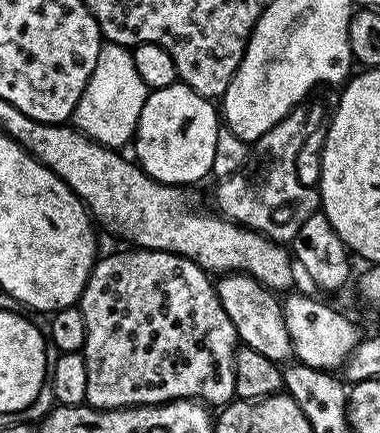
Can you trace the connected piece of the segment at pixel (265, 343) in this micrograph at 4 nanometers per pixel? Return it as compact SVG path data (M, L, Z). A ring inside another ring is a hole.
M225 274L215 283L215 287L218 300L226 316L230 316L230 324L234 324L236 337L243 345L254 348L254 352L262 352L266 360L277 364L287 363L293 357L290 332L284 319L284 307L273 291L258 284L248 274Z

